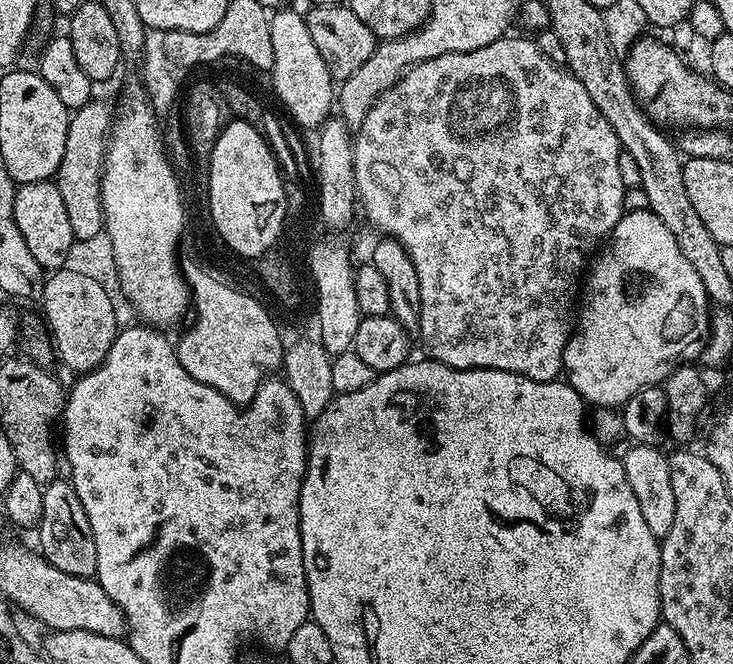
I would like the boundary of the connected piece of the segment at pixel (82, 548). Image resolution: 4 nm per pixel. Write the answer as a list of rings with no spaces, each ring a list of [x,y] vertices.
[[[57,478],[52,483],[44,485],[42,518],[38,535],[40,535],[38,551],[44,559],[50,562],[50,566],[62,570],[62,574],[74,574],[78,578],[95,577],[98,566],[98,550],[94,547],[94,530],[90,530],[90,518],[86,518],[86,510],[82,510],[82,502],[78,502],[78,494],[67,479]]]

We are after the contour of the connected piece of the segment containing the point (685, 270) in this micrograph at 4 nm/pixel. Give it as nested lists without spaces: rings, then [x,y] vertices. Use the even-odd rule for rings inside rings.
[[[651,210],[647,212],[625,212],[614,226],[606,247],[595,257],[595,260],[596,265],[593,266],[592,273],[590,273],[590,268],[582,284],[582,295],[578,300],[578,315],[574,320],[572,335],[568,337],[564,347],[562,372],[568,385],[581,396],[585,405],[596,408],[619,409],[630,398],[634,398],[634,394],[638,394],[638,390],[663,385],[664,381],[676,371],[678,365],[687,361],[684,360],[687,356],[695,357],[700,352],[701,341],[709,335],[710,301],[706,294],[706,286],[702,286],[702,278],[698,278],[698,270],[694,270],[694,266],[690,266],[690,262],[686,262],[678,242],[674,242],[674,234],[670,234],[670,230],[666,230],[666,222],[662,222],[662,218],[658,218],[658,214],[654,214]]]

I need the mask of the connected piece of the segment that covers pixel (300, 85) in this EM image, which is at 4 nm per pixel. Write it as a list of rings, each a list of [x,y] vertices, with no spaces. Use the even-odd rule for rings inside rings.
[[[289,6],[271,13],[270,46],[274,46],[274,66],[270,70],[270,76],[273,86],[276,87],[276,96],[284,103],[285,110],[302,127],[316,130],[333,115],[334,81],[330,70],[326,70],[326,62],[322,62],[322,54],[318,54],[318,46],[314,46],[314,38],[310,38],[310,26],[306,26],[304,16],[296,13],[294,8]]]

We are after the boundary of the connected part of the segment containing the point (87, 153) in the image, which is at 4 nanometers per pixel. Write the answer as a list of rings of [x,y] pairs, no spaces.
[[[100,98],[75,109],[69,115],[66,130],[66,150],[55,174],[55,182],[62,193],[62,203],[70,217],[70,230],[77,240],[92,238],[104,231],[104,207],[100,193],[100,179],[104,173],[104,156],[114,123],[114,108]]]

